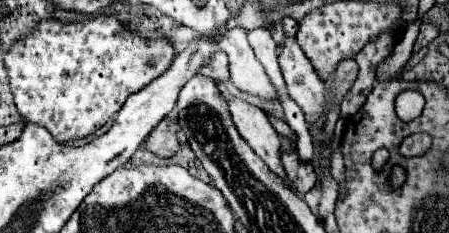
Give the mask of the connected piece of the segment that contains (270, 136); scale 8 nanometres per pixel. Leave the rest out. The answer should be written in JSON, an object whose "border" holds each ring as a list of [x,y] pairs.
{"border":[[[232,99],[228,101],[228,105],[242,139],[268,165],[272,173],[286,179],[286,173],[280,161],[280,135],[270,125],[268,115],[258,107],[252,107],[240,99]]]}

